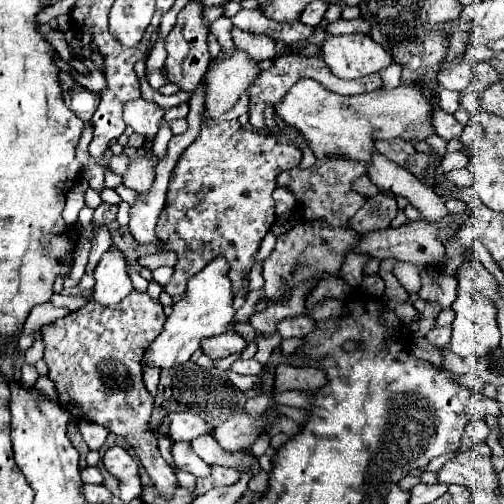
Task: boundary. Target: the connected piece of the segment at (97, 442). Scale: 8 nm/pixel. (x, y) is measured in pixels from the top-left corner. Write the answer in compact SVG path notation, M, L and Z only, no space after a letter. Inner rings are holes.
M79 420L79 430L81 430L89 450L99 450L105 444L105 438L109 434L107 428L103 428L91 420Z

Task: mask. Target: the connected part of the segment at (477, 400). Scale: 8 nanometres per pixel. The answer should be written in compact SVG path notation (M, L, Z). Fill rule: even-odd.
M473 392L467 404L467 410L473 410L479 416L491 414L491 416L499 416L499 404L491 398L487 398L483 392Z

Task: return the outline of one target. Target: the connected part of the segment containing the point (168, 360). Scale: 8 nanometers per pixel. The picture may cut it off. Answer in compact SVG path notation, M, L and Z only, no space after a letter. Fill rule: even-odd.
M217 256L187 282L187 292L183 300L173 306L173 312L163 326L163 332L149 344L143 356L143 362L149 362L161 370L177 368L185 364L193 356L193 352L201 348L203 338L223 334L231 328L231 322L235 316L235 308L233 308L235 292L233 292L233 282L229 278L229 272L231 272L231 266L227 258Z

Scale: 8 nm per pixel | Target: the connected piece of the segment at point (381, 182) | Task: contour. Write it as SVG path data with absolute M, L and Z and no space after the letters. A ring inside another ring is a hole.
M383 154L373 156L373 164L369 166L369 178L381 190L391 190L393 194L405 196L415 208L421 210L423 218L439 220L447 216L447 208L435 188L423 184L417 176L409 174L399 164L391 162Z

